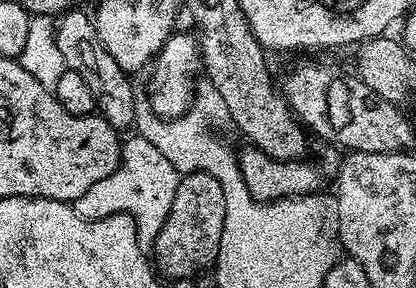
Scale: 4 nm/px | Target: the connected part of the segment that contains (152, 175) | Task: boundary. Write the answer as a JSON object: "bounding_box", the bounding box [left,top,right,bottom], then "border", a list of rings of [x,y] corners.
{"bounding_box":[70,133,180,249],"border":[[[135,133],[123,140],[120,149],[120,166],[102,181],[90,185],[82,197],[71,200],[70,206],[83,219],[105,219],[111,215],[129,215],[136,221],[136,236],[141,247],[148,249],[155,244],[162,225],[168,220],[170,205],[178,193],[180,172],[162,157],[162,152],[150,141]]]}

